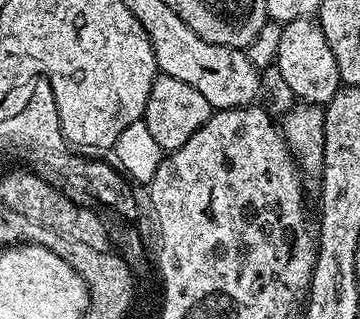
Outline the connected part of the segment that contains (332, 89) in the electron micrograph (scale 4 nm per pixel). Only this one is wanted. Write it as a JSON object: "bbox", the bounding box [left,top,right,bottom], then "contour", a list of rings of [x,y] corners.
{"bbox":[275,16,343,104],"contour":[[[313,16],[290,20],[282,27],[275,65],[296,99],[307,104],[329,104],[343,86],[339,66],[335,66],[335,54],[331,54],[331,46],[327,46],[327,34],[323,34],[320,23]]]}

